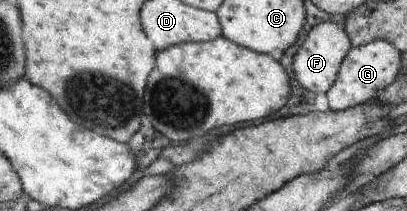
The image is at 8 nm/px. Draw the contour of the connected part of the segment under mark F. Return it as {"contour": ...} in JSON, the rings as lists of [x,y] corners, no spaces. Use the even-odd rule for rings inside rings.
{"contour":[[[323,22],[313,26],[303,45],[293,57],[294,77],[310,92],[327,93],[329,88],[335,83],[341,62],[345,59],[347,52],[352,48],[351,40],[347,32],[333,22]]]}

